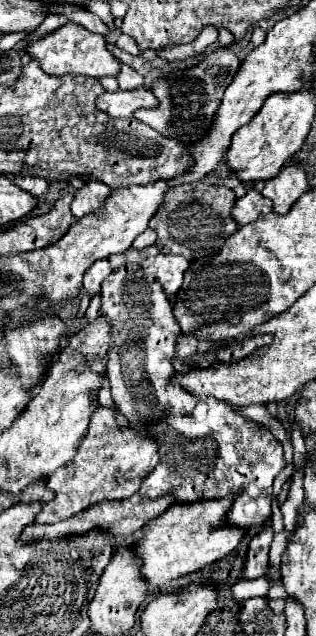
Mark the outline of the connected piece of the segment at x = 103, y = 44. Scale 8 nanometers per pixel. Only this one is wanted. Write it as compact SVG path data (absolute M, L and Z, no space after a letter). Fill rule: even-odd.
M67 22L65 26L57 28L55 32L51 32L49 36L31 42L27 46L27 52L39 60L41 68L45 68L45 72L49 76L65 76L65 74L73 74L73 76L91 76L91 78L105 78L105 76L119 76L121 70L121 62L107 50L107 40L101 34L93 34L87 28Z

